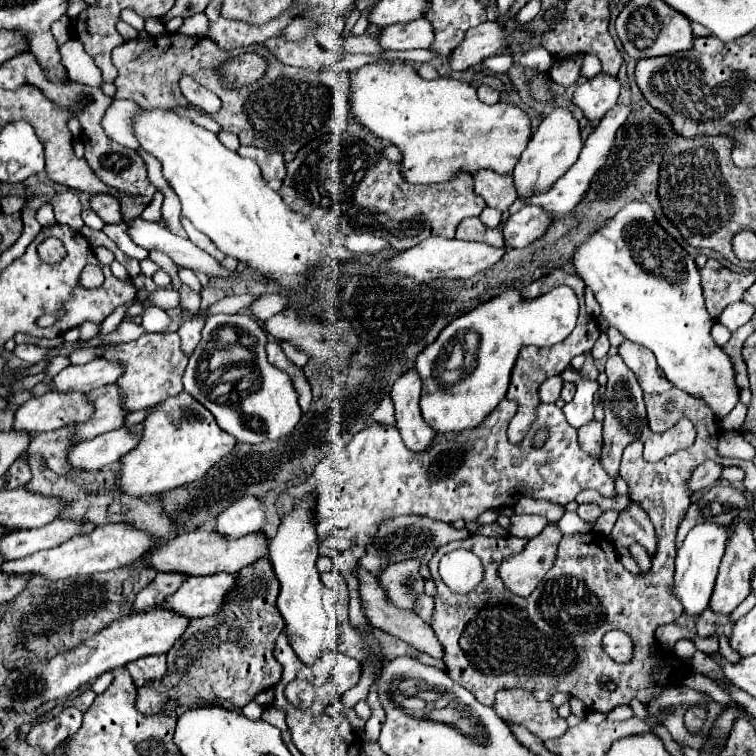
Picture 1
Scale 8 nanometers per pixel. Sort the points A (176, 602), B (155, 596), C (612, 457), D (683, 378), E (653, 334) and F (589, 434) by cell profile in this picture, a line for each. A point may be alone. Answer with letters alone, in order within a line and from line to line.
A
B
C
D E
F

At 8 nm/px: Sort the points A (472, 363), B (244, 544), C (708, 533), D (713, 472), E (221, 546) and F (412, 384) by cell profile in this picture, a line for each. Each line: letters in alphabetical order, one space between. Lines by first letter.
A
B E
C
D
F

